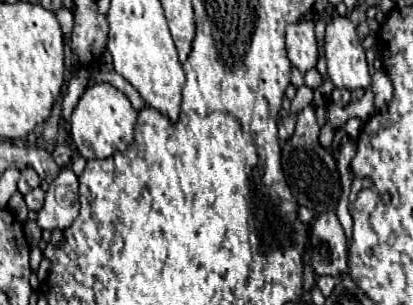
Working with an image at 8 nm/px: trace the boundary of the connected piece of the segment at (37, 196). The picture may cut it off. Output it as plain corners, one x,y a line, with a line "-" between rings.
35,188
31,192
25,194
25,202
27,202
27,208
29,210
35,210
39,212
43,208
43,198
45,198
45,192
41,188

